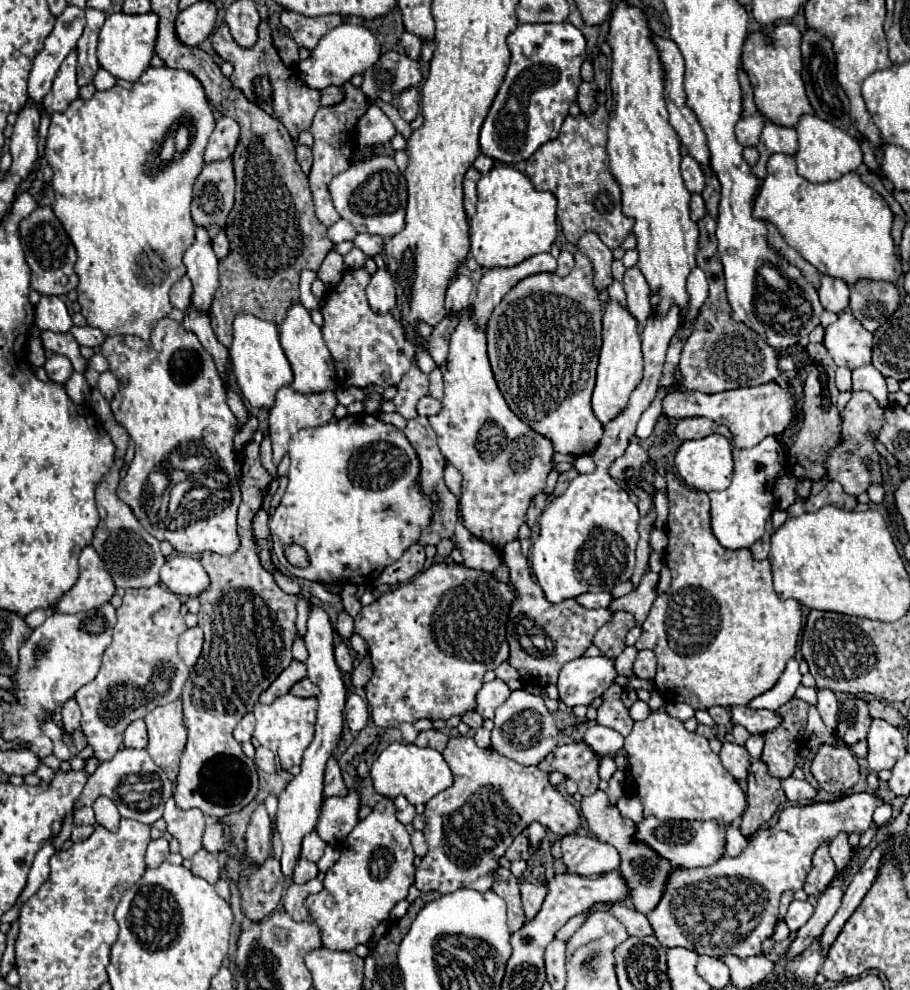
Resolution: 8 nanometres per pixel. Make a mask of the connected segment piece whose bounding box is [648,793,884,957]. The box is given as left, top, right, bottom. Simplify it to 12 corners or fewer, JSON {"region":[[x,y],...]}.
{"region":[[884,805],[780,809],[740,857],[674,871],[648,915],[662,947],[750,957],[816,849]]}

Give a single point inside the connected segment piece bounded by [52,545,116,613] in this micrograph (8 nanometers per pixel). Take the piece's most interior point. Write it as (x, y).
(94, 586)

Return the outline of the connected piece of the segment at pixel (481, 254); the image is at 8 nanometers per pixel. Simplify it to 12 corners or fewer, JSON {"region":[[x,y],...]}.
{"region":[[512,165],[478,181],[470,251],[486,269],[550,251],[556,197]]}

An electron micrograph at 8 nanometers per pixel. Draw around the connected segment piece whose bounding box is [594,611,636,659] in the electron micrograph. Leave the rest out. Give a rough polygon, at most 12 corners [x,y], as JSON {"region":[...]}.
{"region":[[616,611],[596,633],[594,645],[616,659],[626,633],[636,625],[632,613]]}

